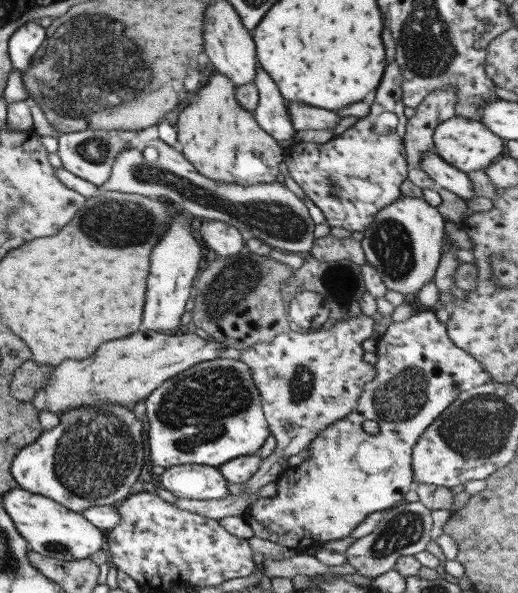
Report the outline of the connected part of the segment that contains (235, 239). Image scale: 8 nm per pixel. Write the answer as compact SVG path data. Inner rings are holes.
M203 220L200 230L206 248L220 257L234 256L245 248L243 234L229 224Z

